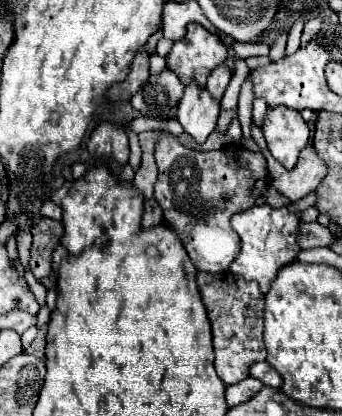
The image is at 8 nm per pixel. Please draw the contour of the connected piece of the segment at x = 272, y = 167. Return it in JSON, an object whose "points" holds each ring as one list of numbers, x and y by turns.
{"points":[[306,145,302,149,298,163,292,171,286,171,278,161,274,161,268,149,264,151,263,155,267,159,272,185,292,203,296,203,302,197,306,197,308,193,312,193,318,187,318,183,322,181,322,177,326,175,326,165,316,155,312,145]]}

